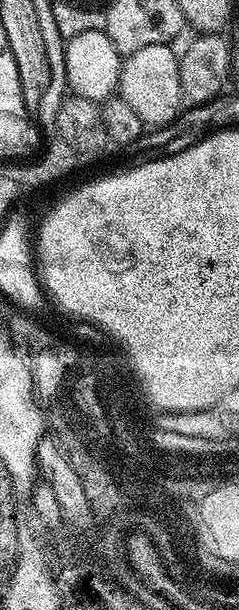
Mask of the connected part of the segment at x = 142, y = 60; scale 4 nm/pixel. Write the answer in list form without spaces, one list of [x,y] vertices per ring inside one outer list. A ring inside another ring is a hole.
[[[167,44],[143,46],[135,54],[124,57],[121,65],[119,95],[131,102],[135,112],[146,126],[169,124],[183,111],[180,86],[180,62],[178,53]]]

